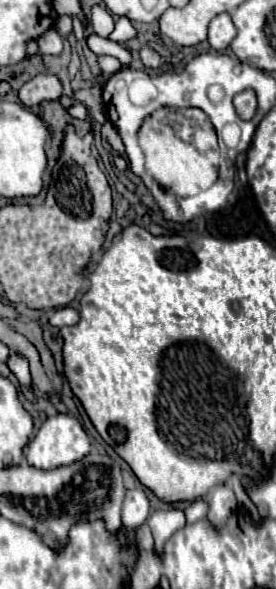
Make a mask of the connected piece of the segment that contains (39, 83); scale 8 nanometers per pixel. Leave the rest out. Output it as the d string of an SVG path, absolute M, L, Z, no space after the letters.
M38 74L20 88L20 102L24 106L36 106L42 100L58 100L62 94L62 84L52 74Z

